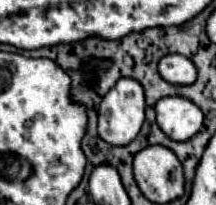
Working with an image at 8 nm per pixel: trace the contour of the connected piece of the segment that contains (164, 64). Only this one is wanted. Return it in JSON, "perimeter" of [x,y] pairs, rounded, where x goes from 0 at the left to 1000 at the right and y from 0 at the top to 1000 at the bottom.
{"perimeter":[[[782,259],[782,268],[745,278],[736,356],[764,395],[819,405],[819,415],[875,415],[912,385],[903,317],[866,278],[819,268],[819,259]]]}

